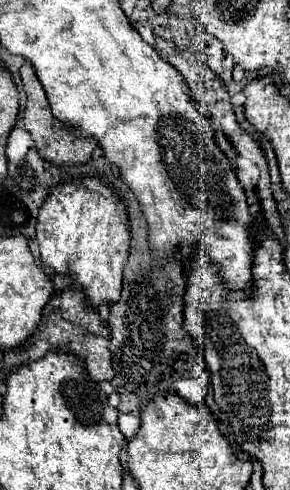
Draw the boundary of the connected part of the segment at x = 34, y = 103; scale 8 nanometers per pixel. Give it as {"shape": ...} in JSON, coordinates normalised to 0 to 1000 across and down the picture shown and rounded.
{"shape":[[[83,131],[69,139],[69,159],[76,159],[76,171],[90,180],[90,196],[97,196],[97,208],[90,208],[90,229],[83,229],[83,257],[90,265],[110,273],[110,286],[124,290],[124,306],[131,314],[193,335],[193,339],[248,339],[248,335],[297,335],[310,322],[317,322],[317,310],[324,310],[324,286],[310,282],[262,282],[248,269],[234,269],[234,261],[221,253],[207,253],[186,237],[179,237],[179,224],[172,224],[172,212],[166,212],[166,200],[152,192],[152,180],[138,171],[138,163],[124,159],[117,151],[117,139],[103,131]]]}

